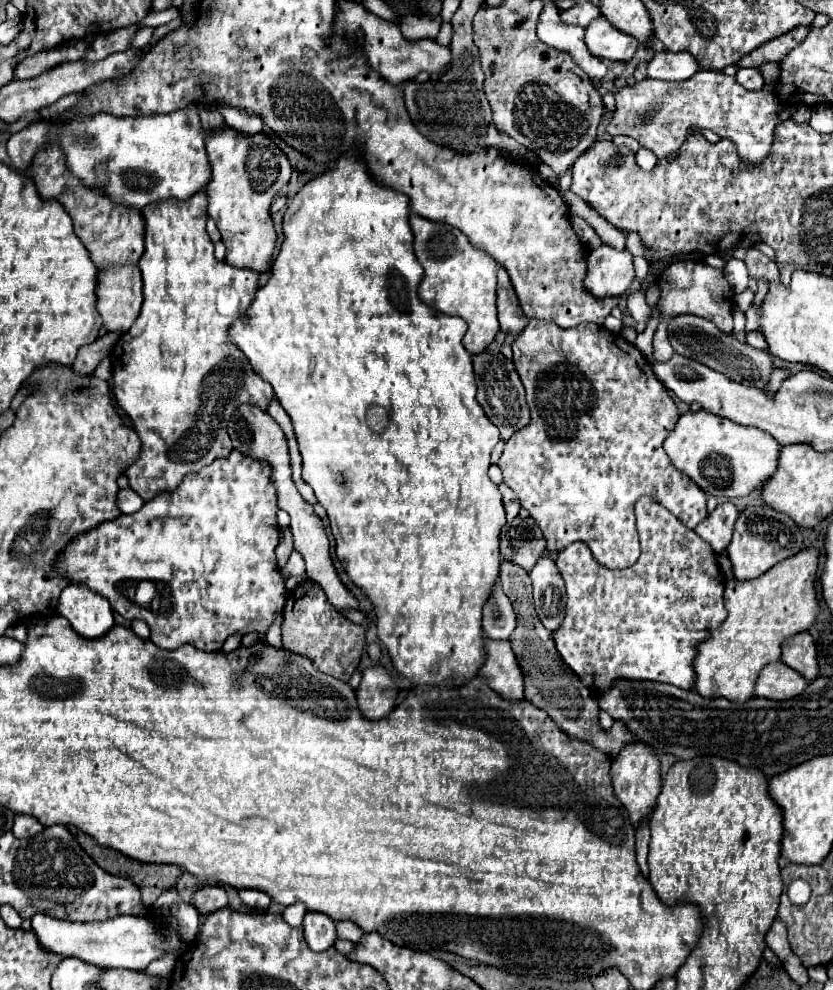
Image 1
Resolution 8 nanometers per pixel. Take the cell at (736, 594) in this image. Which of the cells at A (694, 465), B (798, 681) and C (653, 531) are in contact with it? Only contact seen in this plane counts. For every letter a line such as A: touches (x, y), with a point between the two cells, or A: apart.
A: apart
B: touches (760, 672)
C: touches (710, 634)

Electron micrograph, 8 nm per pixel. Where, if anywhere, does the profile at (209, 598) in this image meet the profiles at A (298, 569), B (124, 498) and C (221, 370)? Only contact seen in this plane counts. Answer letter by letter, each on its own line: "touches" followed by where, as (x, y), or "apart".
A: touches (282, 575)
B: touches (134, 512)
C: touches (186, 475)

